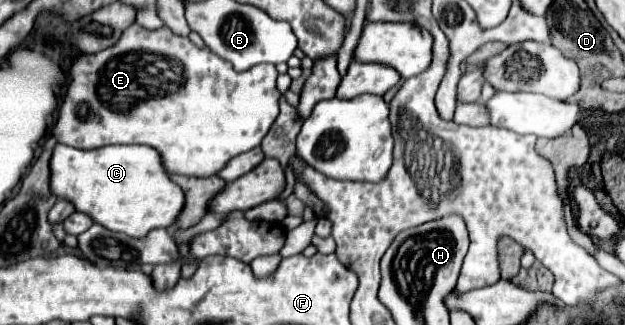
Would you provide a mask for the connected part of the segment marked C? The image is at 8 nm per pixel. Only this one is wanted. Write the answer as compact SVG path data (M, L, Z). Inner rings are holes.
M60 143L54 147L50 159L50 191L60 199L70 201L78 213L86 213L94 223L130 237L144 237L150 229L158 227L172 227L184 205L184 193L162 169L158 151L146 145L106 145L86 151Z

